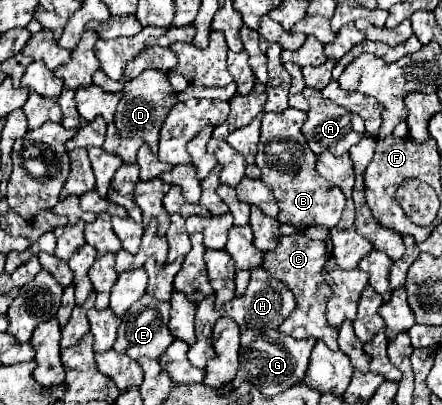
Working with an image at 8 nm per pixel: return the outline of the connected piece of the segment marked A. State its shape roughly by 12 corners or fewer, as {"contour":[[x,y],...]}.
{"contour":[[306,86],[302,126],[314,154],[342,156],[364,138],[364,120]]}

